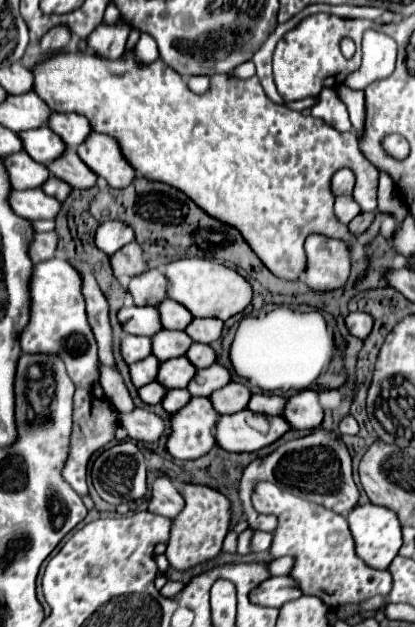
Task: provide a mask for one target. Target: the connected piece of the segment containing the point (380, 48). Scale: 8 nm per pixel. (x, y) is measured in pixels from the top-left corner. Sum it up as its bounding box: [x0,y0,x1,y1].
[344,29,396,89]

